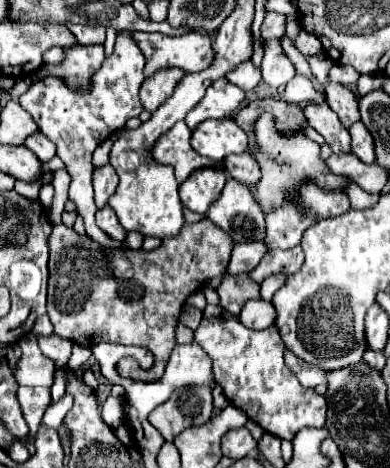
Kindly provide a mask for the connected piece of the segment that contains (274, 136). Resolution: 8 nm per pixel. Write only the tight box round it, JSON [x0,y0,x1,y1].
[255,112,347,212]

